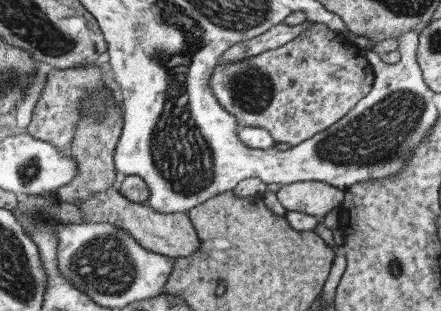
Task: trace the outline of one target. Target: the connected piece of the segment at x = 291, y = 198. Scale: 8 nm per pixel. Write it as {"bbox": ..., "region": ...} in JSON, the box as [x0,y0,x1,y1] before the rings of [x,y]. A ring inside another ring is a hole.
{"bbox":[275,181,344,218],"region":[[[317,181],[279,185],[275,194],[287,212],[317,218],[322,218],[329,210],[338,207],[344,197],[344,191]]]}

